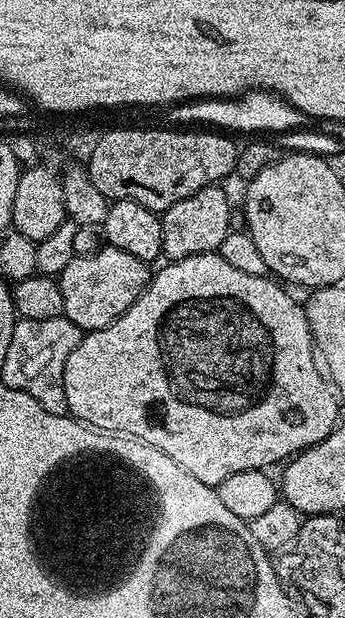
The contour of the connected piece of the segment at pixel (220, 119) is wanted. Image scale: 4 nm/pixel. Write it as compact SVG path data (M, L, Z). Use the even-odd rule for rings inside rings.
M248 90L246 93L230 98L195 99L190 102L176 104L168 112L170 112L169 117L172 120L170 122L175 125L205 123L207 125L204 126L223 131L241 131L243 133L269 131L273 135L302 130L311 121L307 113L276 96L270 90Z

